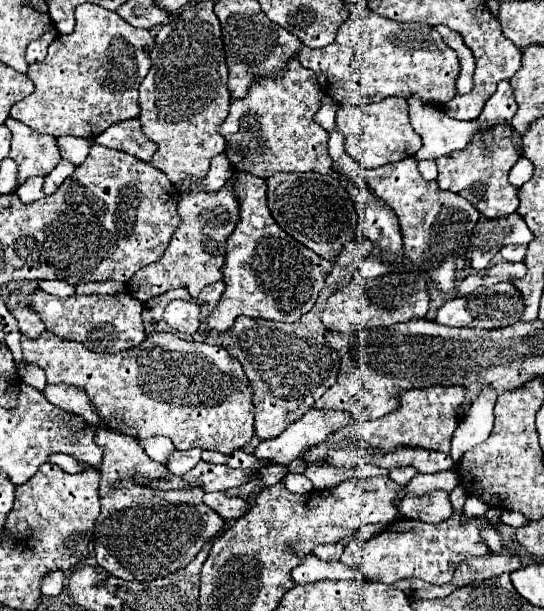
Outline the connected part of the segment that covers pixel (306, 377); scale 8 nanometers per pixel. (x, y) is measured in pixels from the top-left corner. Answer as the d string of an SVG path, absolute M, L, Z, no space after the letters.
M366 237L350 239L344 245L338 261L334 263L334 269L326 277L326 287L320 291L314 309L296 323L276 323L276 321L252 319L252 317L240 315L236 317L228 333L214 333L214 329L206 321L202 321L202 333L194 333L190 337L178 333L180 337L190 341L222 345L224 349L228 349L232 357L236 357L242 363L250 379L250 387L254 389L254 407L256 407L254 427L260 439L278 437L290 423L298 421L306 413L306 409L310 409L314 401L320 399L320 395L336 381L338 369L340 369L340 357L336 351L332 351L326 345L324 335L328 329L322 325L320 313L324 309L326 299L332 293L336 293L340 287L348 285L360 261L366 255L370 255L372 249L374 249L374 243Z

